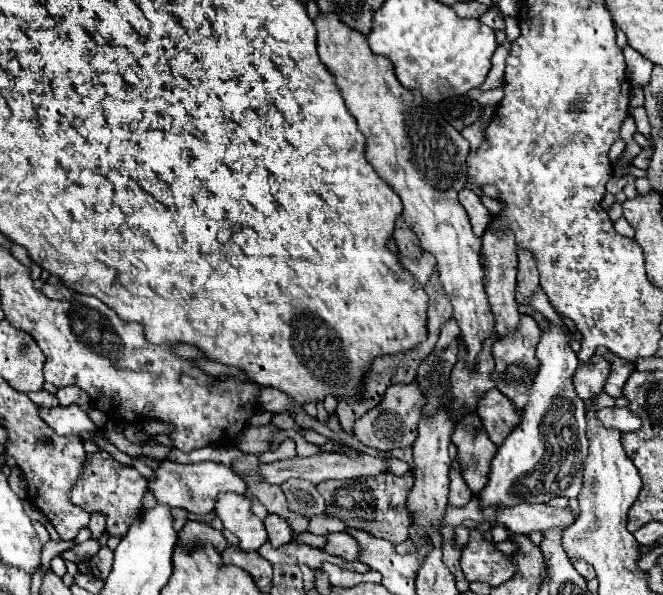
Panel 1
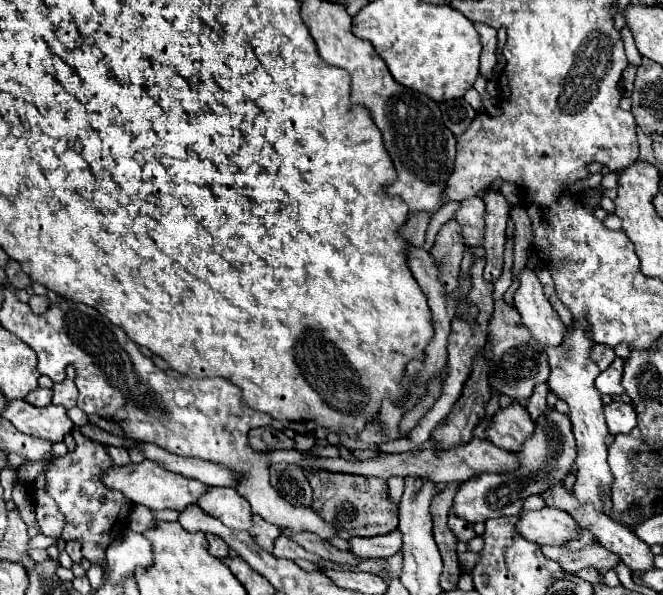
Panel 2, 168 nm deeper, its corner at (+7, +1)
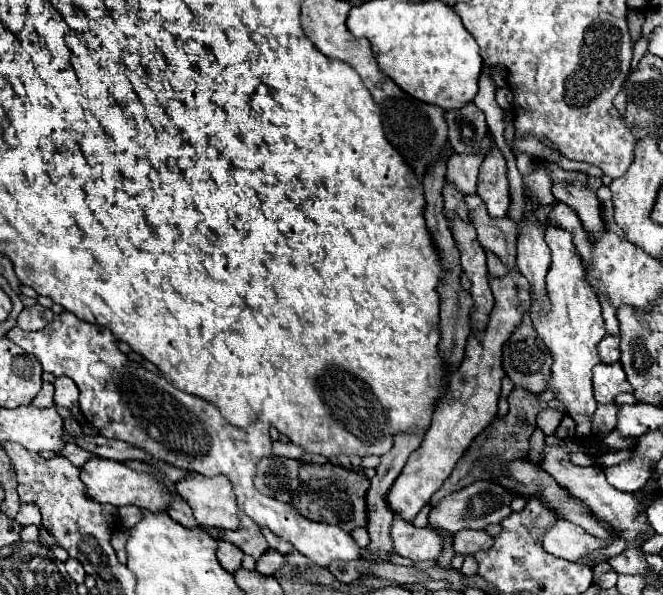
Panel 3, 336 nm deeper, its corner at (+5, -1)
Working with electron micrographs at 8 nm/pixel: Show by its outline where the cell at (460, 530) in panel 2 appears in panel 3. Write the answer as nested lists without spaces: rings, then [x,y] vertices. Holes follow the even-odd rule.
[[[460,530],[454,534],[454,550],[458,554],[476,554],[478,550],[486,550],[492,544],[492,536],[484,530]]]

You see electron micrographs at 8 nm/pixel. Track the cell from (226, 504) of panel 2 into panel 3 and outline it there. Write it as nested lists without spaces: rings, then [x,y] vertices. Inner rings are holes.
[[[188,476],[176,484],[182,498],[190,504],[194,518],[202,526],[214,526],[222,530],[238,530],[238,506],[232,484],[224,476]]]

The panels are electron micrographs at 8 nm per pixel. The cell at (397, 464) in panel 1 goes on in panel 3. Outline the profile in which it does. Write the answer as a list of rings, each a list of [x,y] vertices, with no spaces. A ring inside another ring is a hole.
[[[394,514],[394,524],[390,528],[390,540],[394,552],[410,560],[436,560],[442,550],[442,538],[430,526],[416,528],[408,524],[400,514]]]

